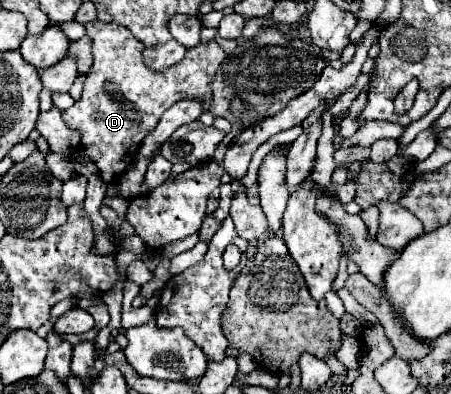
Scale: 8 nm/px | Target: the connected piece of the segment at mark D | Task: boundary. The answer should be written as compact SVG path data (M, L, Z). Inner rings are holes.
M89 21L85 23L87 29L87 37L93 41L93 65L91 71L85 79L83 85L83 95L81 99L63 111L63 121L81 133L81 143L79 143L79 151L99 169L99 175L103 179L103 183L113 183L137 157L139 151L139 143L145 139L145 135L155 127L155 123L159 121L159 117L179 99L199 99L203 103L203 109L211 109L211 77L215 77L215 71L219 69L219 65L223 63L223 59L227 57L225 51L215 43L209 41L207 45L199 43L191 49L187 49L185 57L181 63L169 67L167 71L153 71L147 69L141 61L141 51L143 51L143 43L137 41L131 31L127 31L127 27L119 25L119 23L101 23L101 21Z

